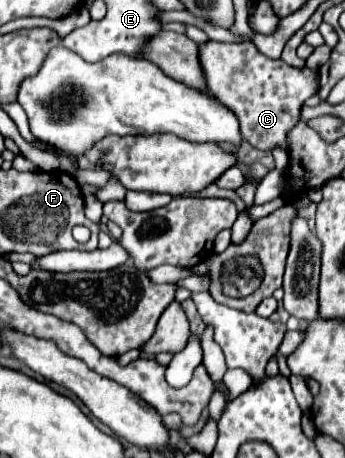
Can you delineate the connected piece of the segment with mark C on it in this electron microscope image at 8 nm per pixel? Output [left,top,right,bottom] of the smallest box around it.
[199,40,319,150]

